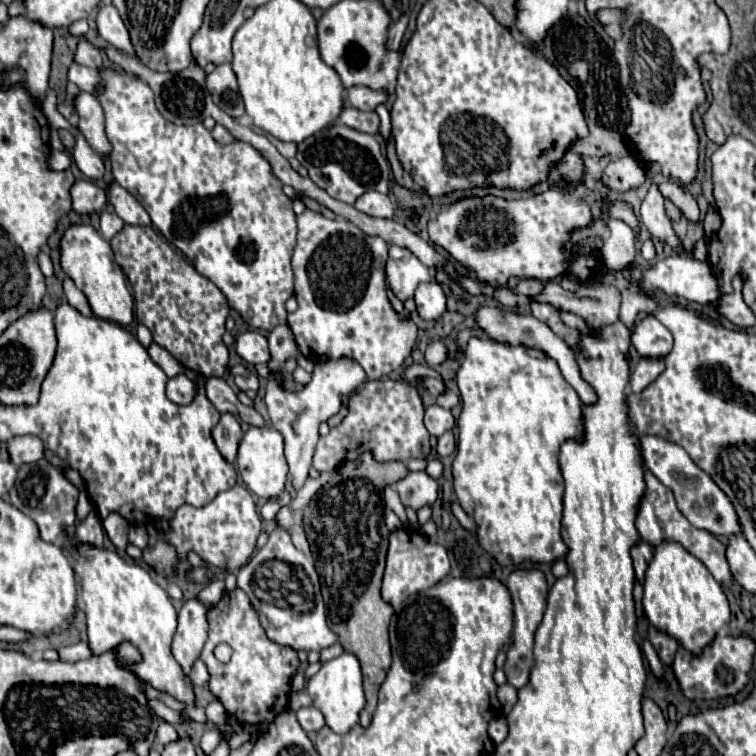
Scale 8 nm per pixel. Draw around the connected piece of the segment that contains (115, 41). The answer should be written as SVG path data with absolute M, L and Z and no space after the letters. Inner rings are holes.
M113 6L101 8L99 10L99 16L97 16L97 26L99 26L99 34L111 46L115 46L123 54L135 56L133 44L131 44L131 38L129 38L129 32L127 32L127 28L125 28L125 24L123 24L117 8L113 8Z

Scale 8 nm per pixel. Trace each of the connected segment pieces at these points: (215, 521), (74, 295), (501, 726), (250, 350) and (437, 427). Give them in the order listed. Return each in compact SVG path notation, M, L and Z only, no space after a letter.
M241 484L233 486L231 490L219 492L203 508L193 508L189 504L183 504L175 512L169 524L171 524L171 532L165 534L165 540L177 548L181 560L185 560L187 552L193 550L205 562L229 572L237 572L241 566L247 564L247 560L255 550L257 536L261 532L261 518L255 512L255 502L251 498L251 492Z
M65 278L65 280L63 280L63 292L65 292L67 302L69 302L77 312L81 312L83 316L91 316L91 308L89 308L89 304L87 304L85 294L73 284L71 278Z
M503 716L493 718L493 720L489 722L489 726L487 726L487 732L489 732L489 736L493 738L495 744L501 744L501 742L507 738L507 732L509 732L505 718L503 718Z
M243 332L237 338L237 354L251 366L265 364L269 360L267 338L259 332Z
M433 404L425 410L425 428L429 430L431 436L441 436L443 432L451 430L453 426L455 426L455 418L453 418L451 410L445 410L437 404Z

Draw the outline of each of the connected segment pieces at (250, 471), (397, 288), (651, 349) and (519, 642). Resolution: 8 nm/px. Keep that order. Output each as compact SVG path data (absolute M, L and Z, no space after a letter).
M263 426L263 428L249 428L245 432L245 436L239 442L239 452L237 452L237 470L243 478L243 482L247 484L247 488L269 500L275 498L283 492L285 488L285 480L287 480L287 462L285 462L285 454L283 454L283 436L281 432L277 432L271 426Z
M391 246L385 270L387 282L401 302L413 298L413 292L421 282L433 282L433 272L407 248Z
M645 316L635 324L631 342L643 358L665 358L673 348L671 332L655 316Z
M517 570L507 578L507 590L509 590L511 600L513 600L515 626L513 626L513 644L507 650L505 674L507 674L507 682L511 686L523 688L529 682L529 670L533 666L533 636L535 636L535 630L539 628L543 612L545 612L547 582L539 570Z

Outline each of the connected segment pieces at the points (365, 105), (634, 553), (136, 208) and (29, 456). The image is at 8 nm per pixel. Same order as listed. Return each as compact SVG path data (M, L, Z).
M353 86L347 90L347 102L357 108L357 110L375 110L379 104L387 102L387 92L385 90L373 90L365 86Z
M639 540L633 548L631 548L631 558L633 558L633 566L635 566L635 574L639 578L639 582L643 582L643 574L647 570L647 564L651 560L651 554L653 554L653 546Z
M117 182L109 184L107 198L115 208L115 214L127 222L127 224L141 224L141 226L151 226L151 218L145 212L145 208L137 202L133 194L129 194L125 188L121 188Z
M17 436L7 442L7 452L13 464L25 464L25 462L37 462L43 458L43 442L37 436Z

